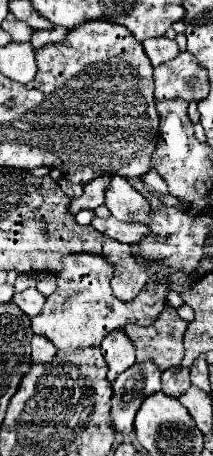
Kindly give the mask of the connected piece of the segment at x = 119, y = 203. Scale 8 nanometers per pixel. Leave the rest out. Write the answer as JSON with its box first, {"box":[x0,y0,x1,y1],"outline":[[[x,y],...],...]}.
{"box":[105,176,151,222],"outline":[[[113,176],[105,206],[121,222],[147,222],[151,214],[151,202],[121,176]]]}

